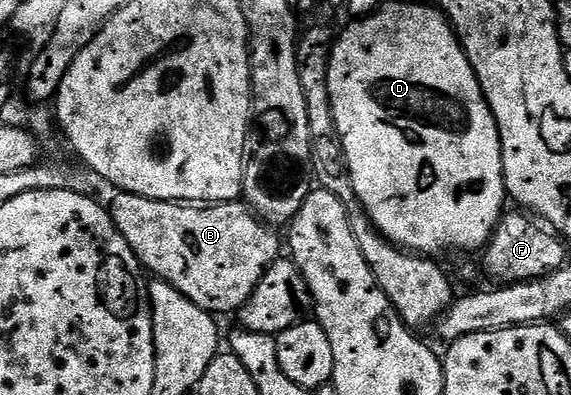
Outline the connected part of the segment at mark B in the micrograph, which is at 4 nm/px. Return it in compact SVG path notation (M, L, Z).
M119 191L117 195L109 201L111 204L108 204L108 211L118 232L138 256L143 269L147 273L154 272L150 274L159 280L166 280L205 312L237 313L256 290L268 266L279 259L278 236L274 233L277 231L245 202L199 206L194 202L153 200L124 191Z

